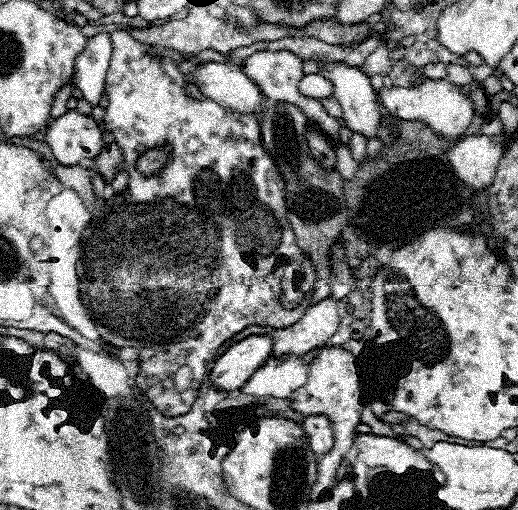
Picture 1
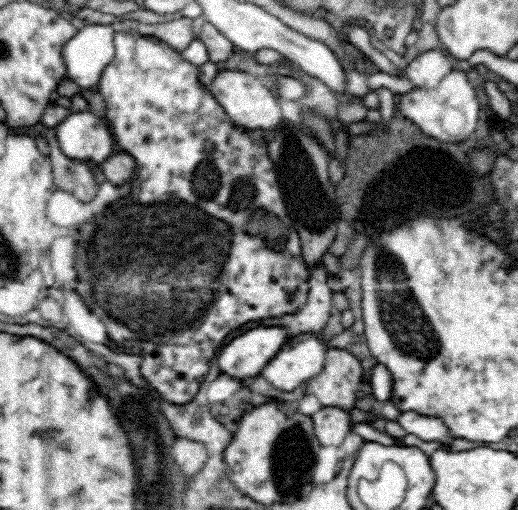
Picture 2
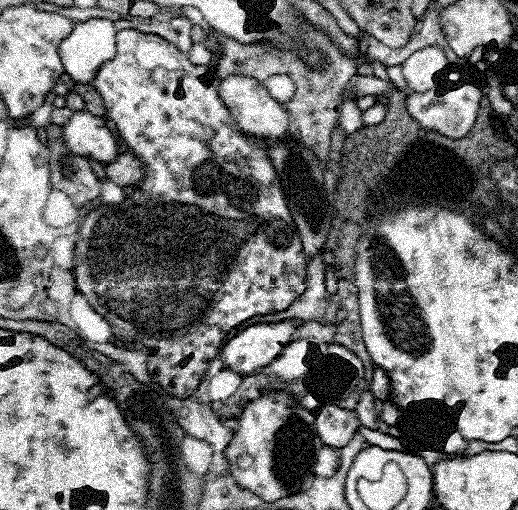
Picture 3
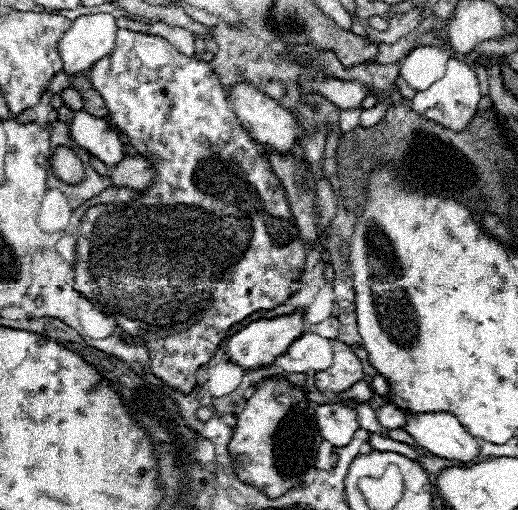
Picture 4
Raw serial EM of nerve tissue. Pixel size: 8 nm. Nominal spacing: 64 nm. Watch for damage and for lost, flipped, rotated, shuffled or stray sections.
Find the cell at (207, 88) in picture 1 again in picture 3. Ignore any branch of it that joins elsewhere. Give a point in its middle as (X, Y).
(255, 112)

